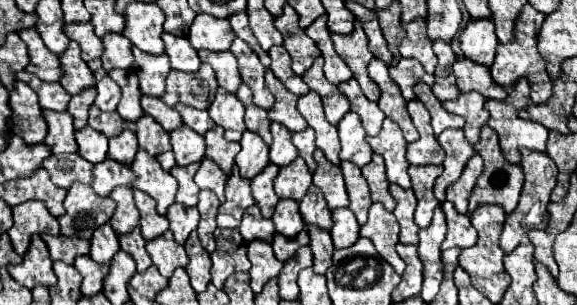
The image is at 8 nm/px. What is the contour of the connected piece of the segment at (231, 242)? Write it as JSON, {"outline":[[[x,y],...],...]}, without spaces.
{"outline":[[[215,230],[217,248],[211,254],[211,276],[217,288],[223,288],[225,280],[235,272],[249,272],[251,264],[247,260],[247,242],[241,238],[239,230]]]}

